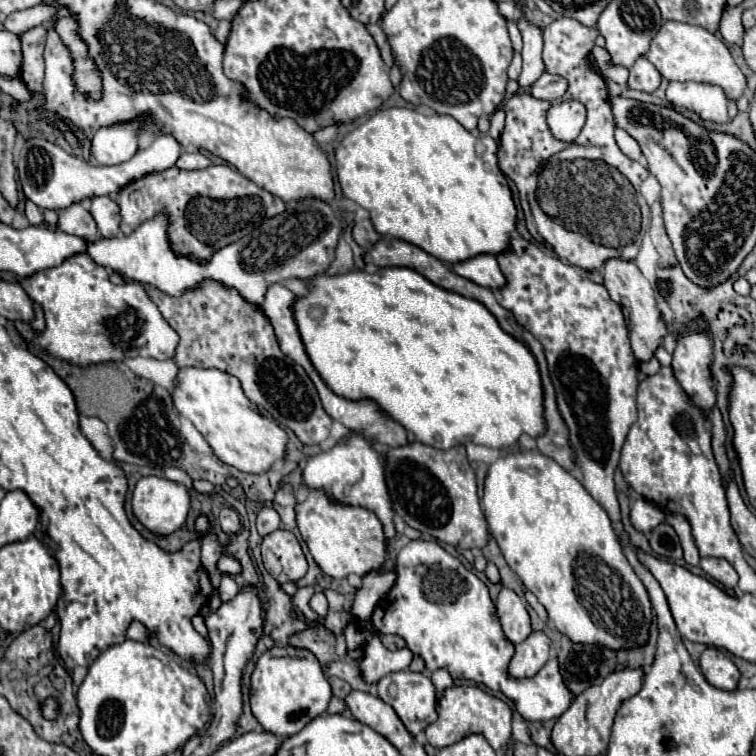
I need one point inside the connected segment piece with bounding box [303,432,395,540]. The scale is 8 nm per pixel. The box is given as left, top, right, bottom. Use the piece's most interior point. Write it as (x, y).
(352, 473)

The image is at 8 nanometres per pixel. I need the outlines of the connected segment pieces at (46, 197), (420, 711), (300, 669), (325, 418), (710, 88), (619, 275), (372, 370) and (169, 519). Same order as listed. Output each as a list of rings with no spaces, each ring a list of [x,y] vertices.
[[[147,128],[139,135],[148,135],[147,139],[155,142],[149,148],[139,150],[129,162],[117,164],[117,166],[87,164],[87,162],[81,162],[81,158],[65,152],[61,146],[57,146],[45,138],[29,138],[23,144],[23,148],[19,152],[19,162],[17,162],[17,172],[21,178],[23,194],[29,200],[33,200],[39,208],[51,208],[51,210],[67,208],[73,202],[81,202],[85,198],[95,196],[91,200],[91,214],[99,226],[99,232],[105,238],[117,236],[119,234],[119,222],[121,222],[119,206],[107,194],[119,192],[123,186],[127,186],[129,182],[133,182],[141,176],[161,172],[161,170],[175,166],[179,154],[181,154],[181,146],[177,144],[177,140],[171,134],[155,134]]]
[[[393,672],[379,680],[379,698],[393,706],[403,726],[417,736],[437,720],[437,694],[421,672]]]
[[[271,648],[263,652],[251,674],[251,710],[259,724],[277,736],[293,736],[309,724],[309,720],[321,716],[327,710],[331,698],[331,686],[323,674],[319,660],[309,654],[309,658],[275,656]]]
[[[211,280],[203,282],[197,290],[185,292],[179,298],[171,298],[171,296],[167,296],[165,292],[161,292],[161,290],[153,288],[153,286],[147,286],[147,294],[155,302],[155,306],[159,308],[163,318],[169,322],[169,326],[181,338],[179,346],[175,350],[175,356],[173,356],[177,368],[187,368],[187,366],[217,368],[217,370],[229,372],[231,376],[237,376],[245,396],[253,404],[257,404],[259,408],[269,412],[277,424],[293,430],[295,436],[303,444],[321,444],[329,436],[329,428],[331,428],[333,420],[323,410],[313,382],[309,380],[307,372],[297,362],[289,360],[289,356],[285,356],[281,352],[281,348],[277,344],[277,338],[275,338],[275,332],[273,332],[273,326],[269,324],[269,318],[261,312],[259,306],[249,304],[235,290],[223,288],[221,284],[211,282]]]
[[[669,82],[667,100],[675,108],[689,108],[703,120],[727,122],[727,96],[715,84],[697,82]]]
[[[609,258],[603,264],[603,276],[605,276],[605,288],[611,294],[611,300],[615,300],[623,308],[623,316],[627,320],[627,330],[631,338],[633,354],[639,362],[649,360],[653,356],[653,350],[663,342],[667,328],[661,318],[661,310],[657,306],[657,290],[651,286],[651,282],[641,274],[639,266],[633,260],[623,258]]]
[[[381,268],[375,274],[351,270],[343,276],[333,276],[333,278],[325,274],[317,276],[311,282],[309,294],[299,298],[293,308],[295,308],[295,320],[299,326],[305,350],[309,352],[309,358],[313,366],[317,368],[317,372],[321,374],[321,378],[325,380],[325,384],[329,384],[329,388],[343,398],[375,400],[393,420],[397,420],[405,430],[413,432],[415,438],[423,444],[443,448],[443,450],[453,448],[457,444],[467,444],[467,442],[483,444],[489,448],[513,448],[523,434],[537,438],[537,432],[545,428],[545,424],[541,424],[541,420],[545,420],[545,416],[541,416],[541,374],[527,344],[521,344],[521,340],[513,340],[513,336],[509,336],[497,324],[495,316],[483,304],[477,304],[477,300],[469,300],[461,294],[437,288],[435,284],[431,284],[419,272],[411,268]]]
[[[143,476],[133,492],[133,514],[139,518],[139,522],[149,528],[155,534],[171,534],[179,530],[185,524],[187,512],[191,508],[191,496],[189,488],[167,480],[167,478],[157,478],[157,476]]]

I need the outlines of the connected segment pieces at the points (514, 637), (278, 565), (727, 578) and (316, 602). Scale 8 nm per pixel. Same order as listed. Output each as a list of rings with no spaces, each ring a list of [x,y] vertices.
[[[501,588],[497,598],[497,616],[509,642],[519,644],[531,634],[531,622],[525,602],[511,588]]]
[[[275,530],[273,534],[265,536],[261,554],[263,564],[279,584],[299,580],[307,572],[307,560],[301,552],[301,546],[295,534],[287,530]]]
[[[701,558],[701,568],[713,578],[717,580],[721,586],[735,590],[737,588],[737,572],[733,568],[733,564],[729,564],[729,560],[725,558]]]
[[[323,592],[313,594],[309,606],[311,606],[319,616],[325,616],[325,614],[327,614],[327,600],[325,600],[325,594],[323,594]]]

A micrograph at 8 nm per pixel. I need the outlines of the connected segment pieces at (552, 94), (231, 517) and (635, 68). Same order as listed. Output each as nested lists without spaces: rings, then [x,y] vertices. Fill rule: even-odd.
[[[541,74],[541,78],[531,86],[531,96],[537,100],[557,100],[565,94],[567,80],[555,74]]]
[[[221,508],[221,512],[219,512],[219,526],[227,534],[237,534],[241,530],[241,522],[239,522],[237,512],[233,508]]]
[[[641,56],[629,68],[629,82],[627,82],[629,88],[641,90],[641,92],[653,92],[659,88],[659,84],[661,84],[661,74],[645,56]]]

